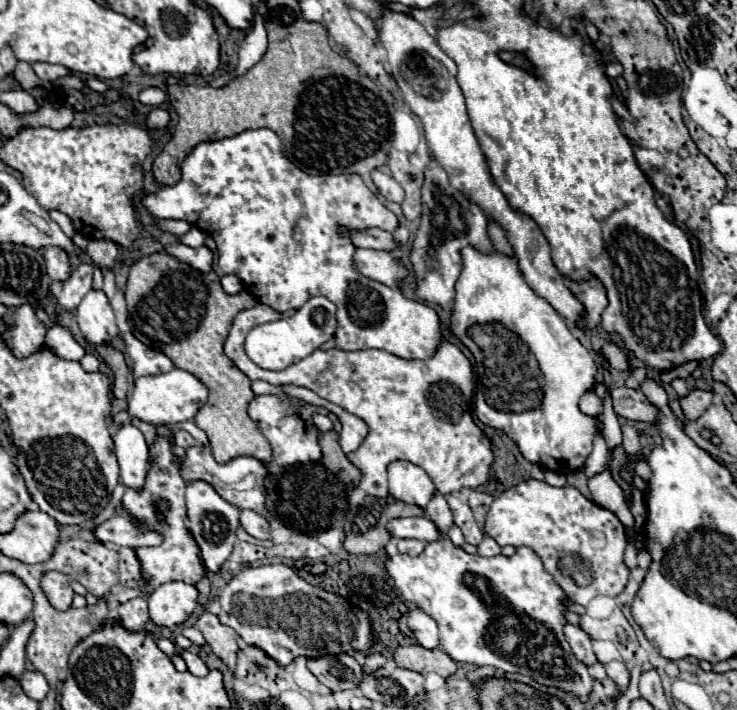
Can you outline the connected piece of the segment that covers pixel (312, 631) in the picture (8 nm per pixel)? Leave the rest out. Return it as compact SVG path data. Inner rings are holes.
M271 564L271 566L261 566L261 568L245 568L239 574L233 576L233 580L229 582L233 594L231 594L231 612L241 628L241 636L245 638L247 644L255 644L261 650L265 650L271 658L275 658L281 666L289 664L291 660L295 660L297 656L309 656L309 658L319 658L325 654L341 654L341 652L369 652L369 646L375 638L373 630L371 630L371 622L367 618L367 614L357 608L347 604L343 598L315 588L309 582L305 582L303 578L299 578L295 574L293 568L285 566L285 564Z

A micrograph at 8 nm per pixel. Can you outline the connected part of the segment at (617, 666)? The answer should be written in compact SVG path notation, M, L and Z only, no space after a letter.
M617 660L607 662L607 664L605 664L605 670L607 670L607 676L609 676L621 690L625 690L625 688L629 686L629 672L627 672L627 668L625 668L623 662L617 662Z

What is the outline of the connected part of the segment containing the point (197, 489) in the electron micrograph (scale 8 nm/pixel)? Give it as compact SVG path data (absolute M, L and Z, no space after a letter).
M193 480L187 484L187 528L191 530L193 538L197 540L205 566L211 572L219 572L221 564L229 558L235 542L235 530L239 526L239 508L223 500L215 488L203 480Z

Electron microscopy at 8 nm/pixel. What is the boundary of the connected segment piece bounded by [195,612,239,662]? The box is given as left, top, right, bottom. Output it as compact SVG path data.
M201 612L199 618L197 618L195 628L203 634L203 638L207 640L207 644L211 646L211 650L213 650L223 662L229 660L229 654L231 654L231 652L239 652L237 642L235 642L235 638L233 638L235 632L233 632L229 626L223 626L215 614L211 614L211 612Z

